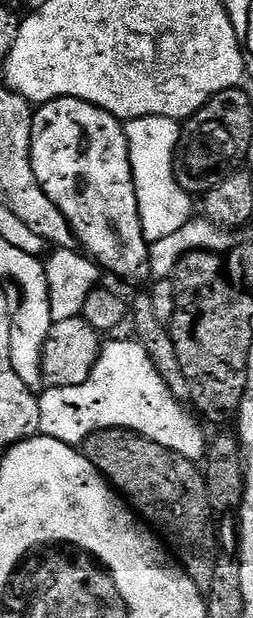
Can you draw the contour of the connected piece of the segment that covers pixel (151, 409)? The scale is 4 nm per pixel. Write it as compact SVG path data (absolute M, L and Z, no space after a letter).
M136 340L111 342L108 346L106 343L100 349L97 364L89 380L85 380L85 384L44 389L38 395L38 400L41 408L40 431L46 437L61 440L76 448L82 447L83 441L99 430L132 430L134 434L140 434L143 438L161 444L161 448L169 448L185 456L192 464L198 463L198 458L200 461L209 449L209 438L203 435L202 428L195 423L196 415L184 403L174 398L165 380L161 378L161 373L157 372L157 368L150 360L148 352Z

